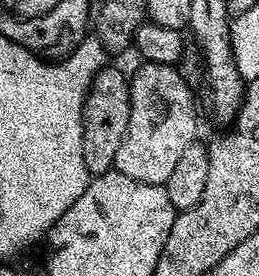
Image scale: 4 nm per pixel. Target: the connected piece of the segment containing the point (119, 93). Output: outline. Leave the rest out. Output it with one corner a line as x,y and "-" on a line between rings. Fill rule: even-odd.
105,65
94,78
84,98
84,132
82,133
82,157
86,161
89,176
105,175
116,166
118,148
122,146
122,137
126,137
126,125
130,125
130,82
127,74
123,75
118,68

